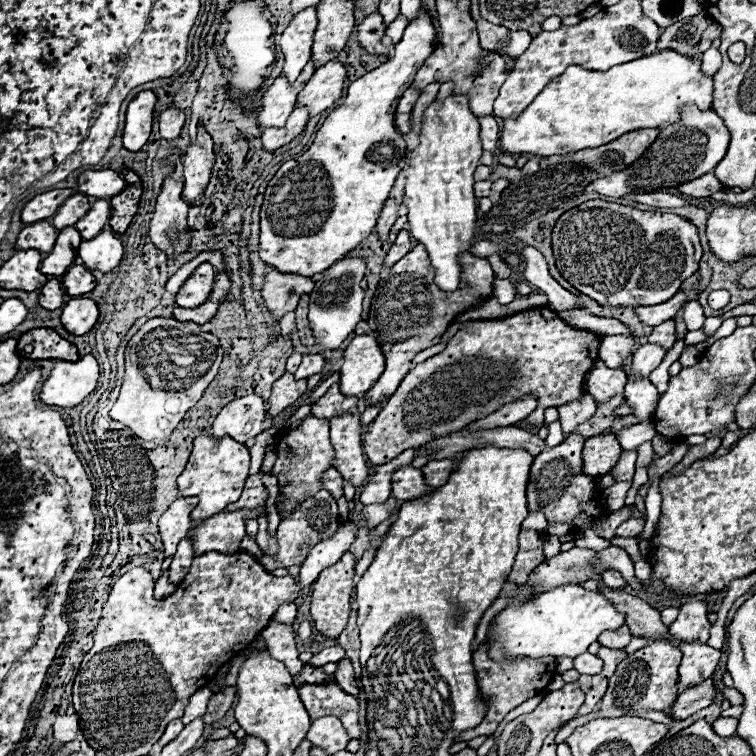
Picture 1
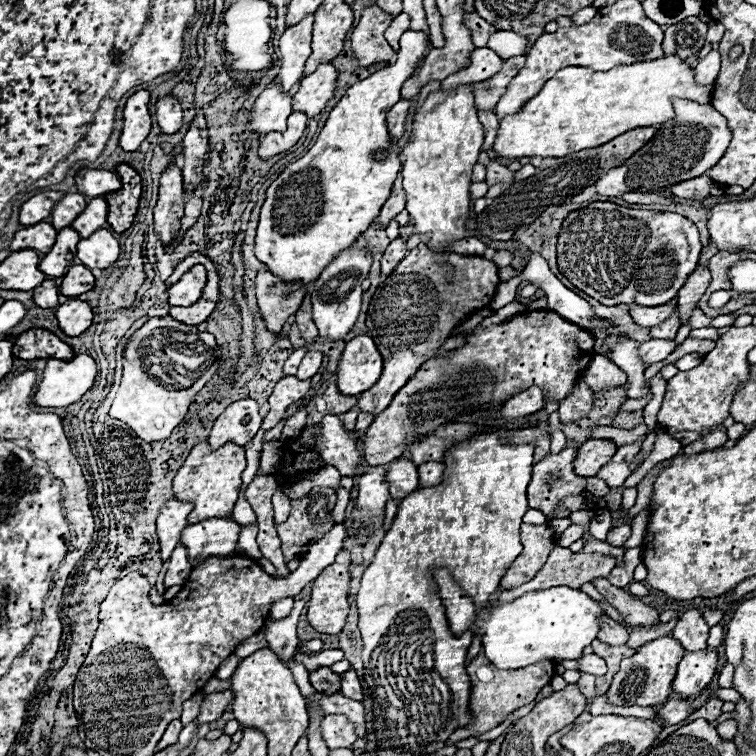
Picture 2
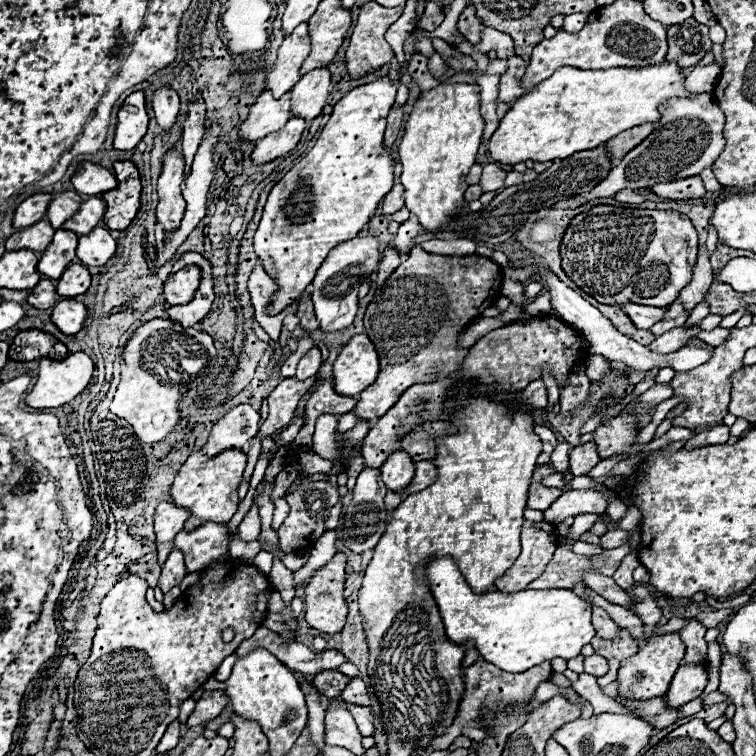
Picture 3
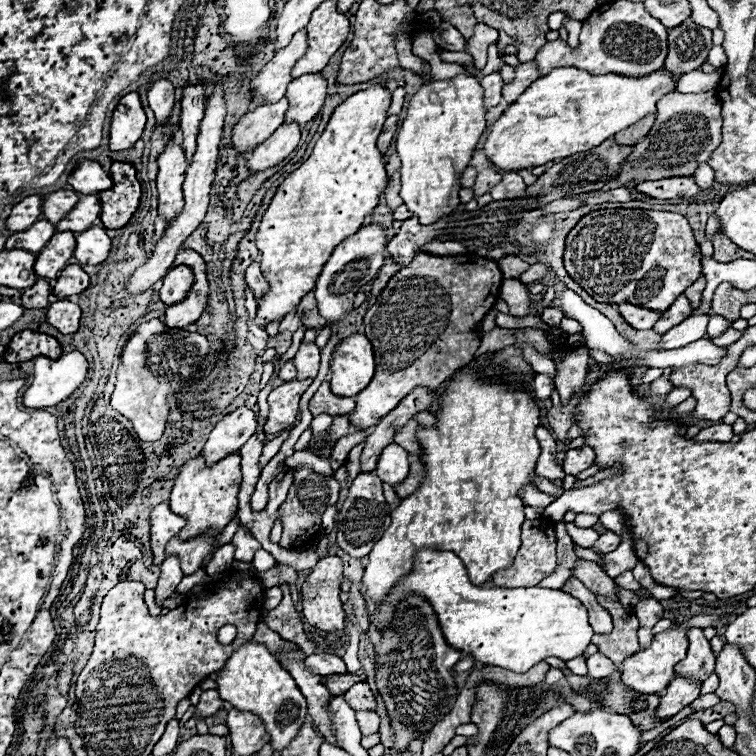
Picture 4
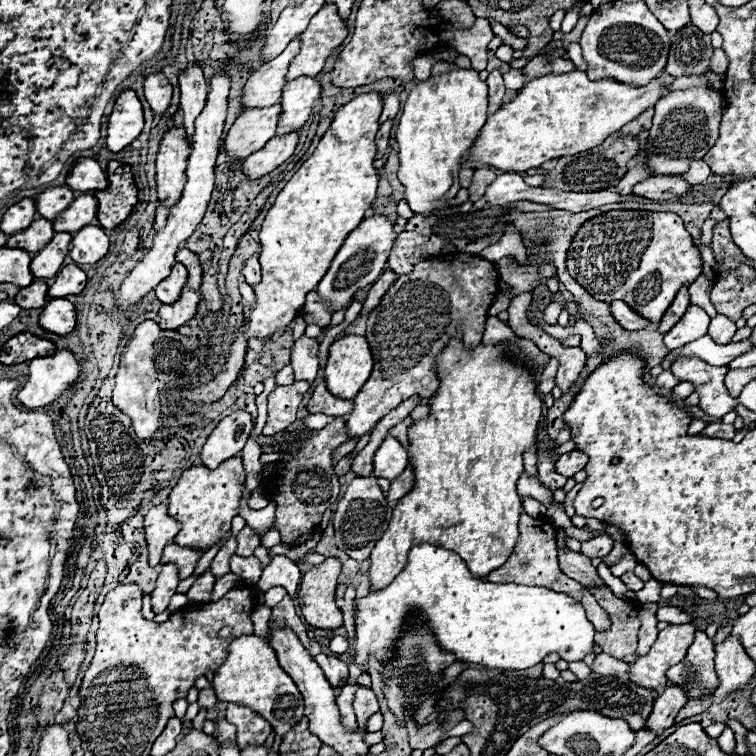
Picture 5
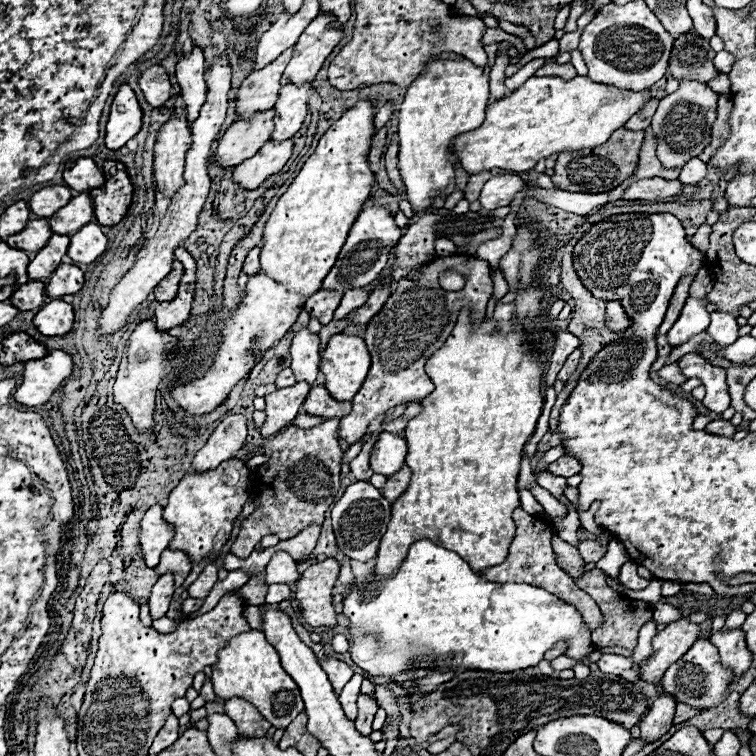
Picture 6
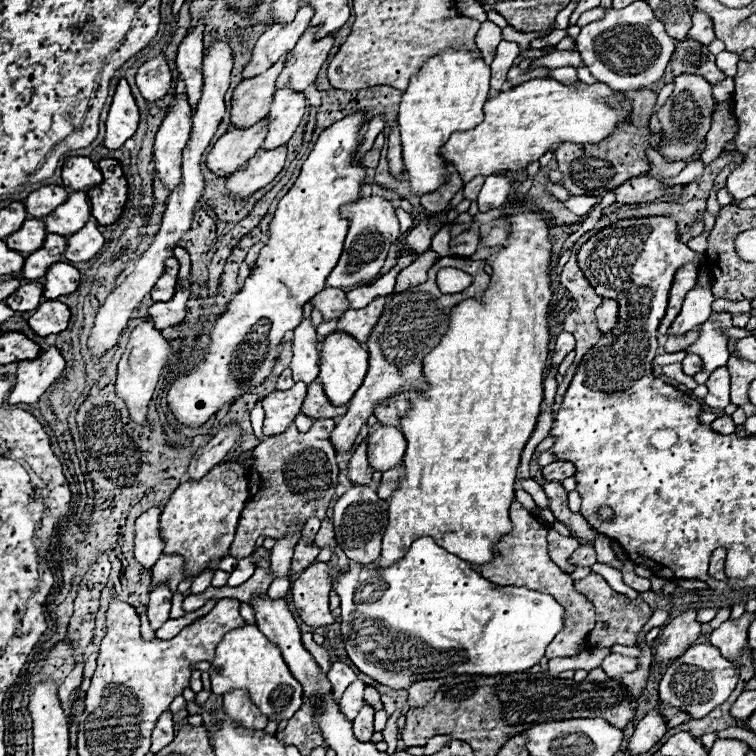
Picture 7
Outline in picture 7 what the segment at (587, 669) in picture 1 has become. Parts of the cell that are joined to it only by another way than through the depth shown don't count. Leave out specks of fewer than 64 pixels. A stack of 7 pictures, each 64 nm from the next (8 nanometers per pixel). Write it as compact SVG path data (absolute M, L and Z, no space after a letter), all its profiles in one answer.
M608 654L604 660L602 660L602 670L608 674L608 676L620 676L624 672L632 672L636 670L638 662L636 658L630 658L630 656L622 656L622 654Z

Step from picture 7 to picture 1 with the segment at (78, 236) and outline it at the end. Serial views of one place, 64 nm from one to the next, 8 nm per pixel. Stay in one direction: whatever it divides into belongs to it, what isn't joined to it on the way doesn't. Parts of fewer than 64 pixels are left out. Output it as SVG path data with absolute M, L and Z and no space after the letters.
M106 228L94 240L84 240L78 248L78 256L90 270L108 274L120 266L124 248L122 242L114 236L114 232Z

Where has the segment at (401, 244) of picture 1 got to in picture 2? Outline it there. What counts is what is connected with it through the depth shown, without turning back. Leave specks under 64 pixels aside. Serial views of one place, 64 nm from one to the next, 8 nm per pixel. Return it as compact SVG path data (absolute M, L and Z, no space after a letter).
M400 236L396 240L392 240L390 246L384 252L384 258L382 258L382 276L388 276L406 254L408 254L406 240L400 238Z

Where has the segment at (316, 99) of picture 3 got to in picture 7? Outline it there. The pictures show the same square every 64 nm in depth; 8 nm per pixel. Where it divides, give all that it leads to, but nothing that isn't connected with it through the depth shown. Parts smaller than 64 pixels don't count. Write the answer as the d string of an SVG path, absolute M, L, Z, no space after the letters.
M290 88L276 90L274 102L268 114L268 120L270 120L268 136L262 148L278 148L280 144L286 144L296 132L296 128L300 126L304 112L306 112L304 92L296 92Z

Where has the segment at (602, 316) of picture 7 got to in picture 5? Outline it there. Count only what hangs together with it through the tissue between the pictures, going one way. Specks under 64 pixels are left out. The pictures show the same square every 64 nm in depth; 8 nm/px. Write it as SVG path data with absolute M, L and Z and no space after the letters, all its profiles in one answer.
M618 300L618 302L612 302L612 314L616 318L618 324L624 324L624 328L632 328L632 330L644 330L648 328L648 318L640 316L636 310L632 310L626 302Z

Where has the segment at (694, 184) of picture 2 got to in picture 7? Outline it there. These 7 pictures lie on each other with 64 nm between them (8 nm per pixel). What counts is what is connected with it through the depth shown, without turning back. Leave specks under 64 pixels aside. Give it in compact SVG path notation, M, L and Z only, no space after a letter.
M636 176L620 184L616 188L616 202L618 204L640 204L640 202L654 202L662 196L666 196L672 188L662 186L658 178L648 178L648 176Z

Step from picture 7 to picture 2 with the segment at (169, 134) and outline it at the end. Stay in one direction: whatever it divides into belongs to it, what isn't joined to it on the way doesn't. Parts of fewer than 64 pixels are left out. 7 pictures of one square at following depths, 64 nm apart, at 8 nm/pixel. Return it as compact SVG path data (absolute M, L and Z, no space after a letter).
M172 164L160 178L158 204L154 208L154 234L160 236L164 246L170 246L178 238L180 220L184 216L184 186L182 174Z

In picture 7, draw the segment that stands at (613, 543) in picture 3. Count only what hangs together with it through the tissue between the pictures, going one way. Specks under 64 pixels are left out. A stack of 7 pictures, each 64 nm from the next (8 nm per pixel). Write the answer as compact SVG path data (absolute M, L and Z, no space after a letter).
M582 544L572 554L572 564L576 564L576 566L592 566L594 562L596 562L596 550L592 544Z

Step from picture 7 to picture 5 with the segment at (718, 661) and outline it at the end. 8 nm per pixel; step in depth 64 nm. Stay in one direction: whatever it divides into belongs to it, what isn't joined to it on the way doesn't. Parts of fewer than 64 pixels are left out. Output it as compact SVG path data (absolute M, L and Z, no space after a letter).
M694 632L694 642L682 662L668 670L672 684L684 684L692 700L704 696L704 688L718 688L718 676L714 670L714 642L702 632Z

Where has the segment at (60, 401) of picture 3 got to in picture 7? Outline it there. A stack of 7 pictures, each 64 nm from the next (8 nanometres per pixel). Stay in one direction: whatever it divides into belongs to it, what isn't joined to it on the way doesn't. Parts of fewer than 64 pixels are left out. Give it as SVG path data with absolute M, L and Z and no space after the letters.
M48 348L36 360L20 362L16 372L16 384L10 392L10 404L36 404L46 390L64 374L66 360L60 350Z

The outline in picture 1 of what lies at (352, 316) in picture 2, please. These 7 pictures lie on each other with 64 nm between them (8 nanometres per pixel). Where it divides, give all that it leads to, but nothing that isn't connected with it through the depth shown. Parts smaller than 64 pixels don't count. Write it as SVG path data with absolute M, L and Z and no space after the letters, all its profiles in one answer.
M342 258L334 266L330 266L330 272L324 278L316 282L314 290L310 292L310 312L308 312L316 346L322 346L326 350L340 348L340 344L350 336L350 332L360 322L364 298L360 280L364 278L364 270L366 264L362 258Z

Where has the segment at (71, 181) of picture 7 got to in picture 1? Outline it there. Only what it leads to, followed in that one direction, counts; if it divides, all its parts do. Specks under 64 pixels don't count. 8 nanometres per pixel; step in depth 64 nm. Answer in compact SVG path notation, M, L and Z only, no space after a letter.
M86 170L78 176L78 192L84 196L108 200L124 188L124 178L114 170Z

